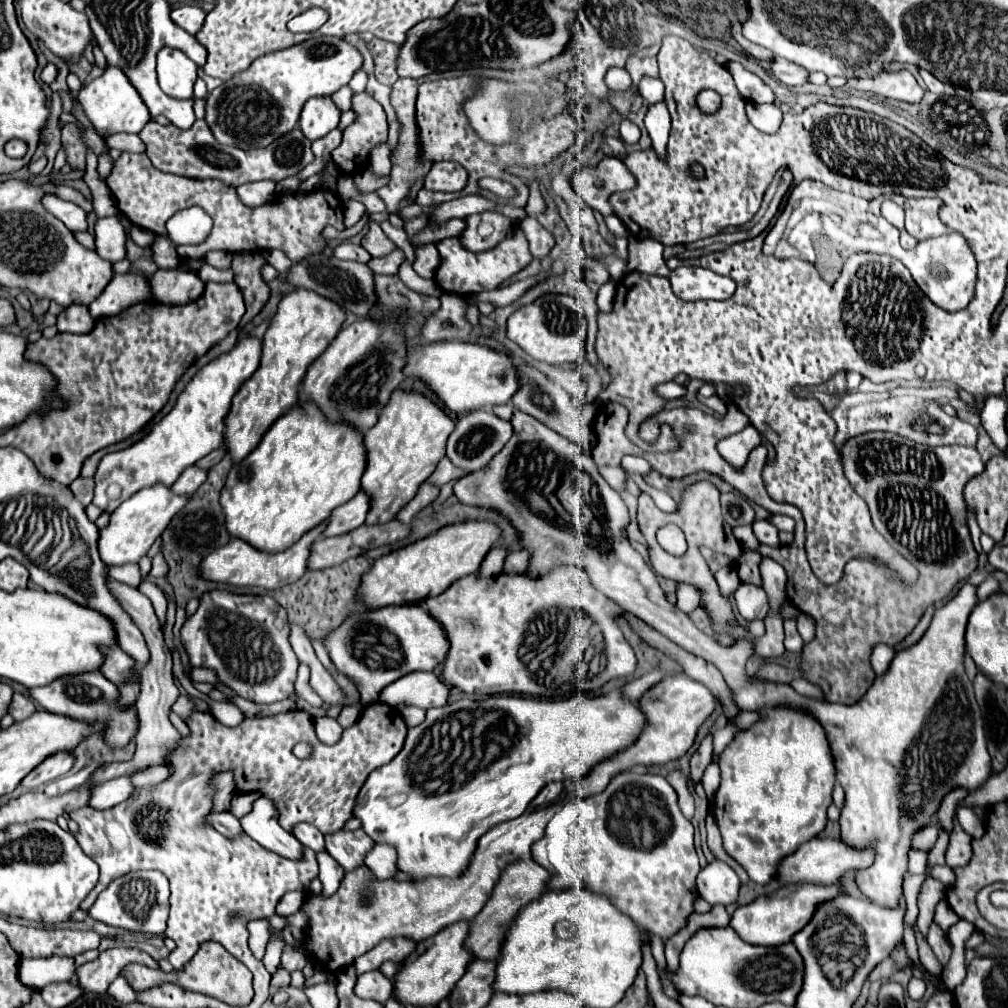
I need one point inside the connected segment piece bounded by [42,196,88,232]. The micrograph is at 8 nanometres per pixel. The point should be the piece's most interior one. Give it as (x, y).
(73, 216)

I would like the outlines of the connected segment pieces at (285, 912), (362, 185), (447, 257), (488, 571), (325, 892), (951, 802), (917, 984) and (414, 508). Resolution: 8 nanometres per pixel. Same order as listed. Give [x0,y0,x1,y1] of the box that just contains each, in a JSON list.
[[276,892,306,916],[354,170,390,192],[436,229,530,296],[480,546,510,576],[316,852,346,898],[936,788,968,832],[907,977,926,1000],[396,482,440,524]]

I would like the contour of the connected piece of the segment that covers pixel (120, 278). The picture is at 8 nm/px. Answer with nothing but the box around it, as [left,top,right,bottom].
[88,274,150,320]

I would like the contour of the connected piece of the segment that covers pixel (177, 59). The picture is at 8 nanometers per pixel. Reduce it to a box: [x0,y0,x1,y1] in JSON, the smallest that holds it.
[156,46,198,98]

